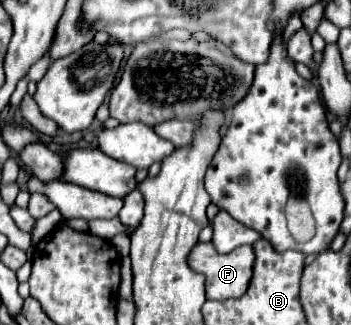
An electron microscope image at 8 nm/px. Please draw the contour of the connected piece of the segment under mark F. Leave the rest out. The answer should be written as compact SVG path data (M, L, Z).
M199 242L189 254L189 264L195 272L205 274L205 292L209 300L227 300L227 298L239 298L247 292L247 286L253 276L253 264L255 264L255 250L251 246L239 246L229 254L219 254L211 242Z

